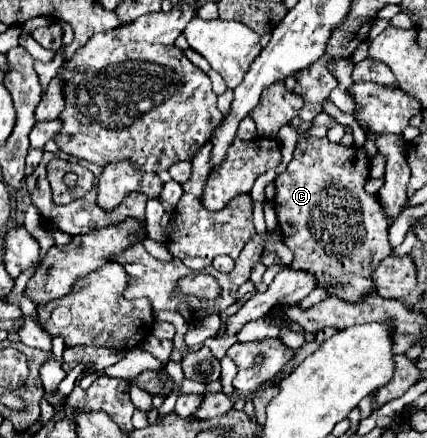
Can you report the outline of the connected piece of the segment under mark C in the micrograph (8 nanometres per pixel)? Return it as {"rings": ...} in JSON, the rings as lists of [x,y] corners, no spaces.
{"rings":[[[304,138],[296,144],[294,158],[288,168],[274,180],[278,224],[284,244],[294,252],[294,260],[288,268],[312,274],[318,288],[324,288],[328,296],[336,296],[348,304],[360,304],[376,292],[372,280],[374,268],[392,254],[392,246],[388,242],[388,218],[380,208],[378,198],[364,192],[368,176],[370,160],[364,148],[344,148],[342,144],[332,144],[328,138]]]}

